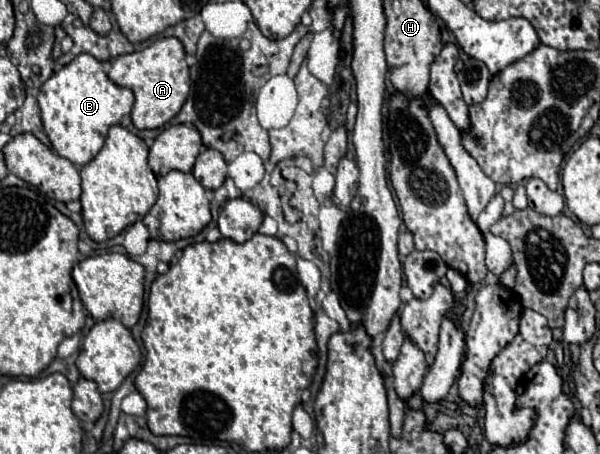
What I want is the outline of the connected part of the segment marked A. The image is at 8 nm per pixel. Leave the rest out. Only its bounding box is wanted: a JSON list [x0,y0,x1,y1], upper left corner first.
[109,37,191,129]

